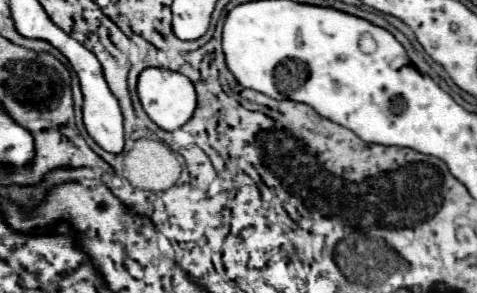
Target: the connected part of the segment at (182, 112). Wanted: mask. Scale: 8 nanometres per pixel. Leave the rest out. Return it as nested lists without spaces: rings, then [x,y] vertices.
[[[146,68],[138,76],[138,98],[140,98],[144,112],[162,130],[178,130],[180,126],[184,126],[192,118],[192,114],[196,110],[194,84],[184,74],[164,70],[164,68]]]

